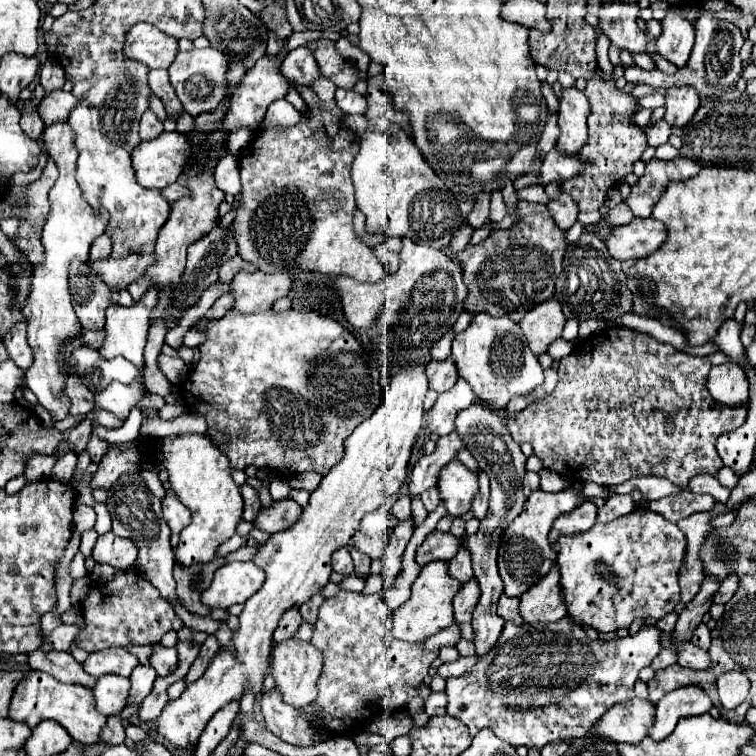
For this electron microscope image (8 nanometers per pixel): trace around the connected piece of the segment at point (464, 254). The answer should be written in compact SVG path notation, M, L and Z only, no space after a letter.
M519 201L519 211L521 211L521 221L515 223L507 231L495 231L489 235L483 243L479 245L467 245L457 257L463 263L463 281L467 285L467 299L463 303L463 309L469 315L475 313L487 313L493 317L511 317L515 323L537 303L551 299L555 293L555 279L561 273L561 261L563 253L567 249L567 233L551 221L551 213L547 213L547 207L541 203L529 203L529 201Z

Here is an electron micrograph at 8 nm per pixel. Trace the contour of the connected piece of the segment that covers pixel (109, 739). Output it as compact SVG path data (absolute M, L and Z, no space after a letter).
M111 715L107 719L107 725L101 731L101 741L117 745L117 743L123 743L123 739L125 739L125 729L121 725L121 715Z

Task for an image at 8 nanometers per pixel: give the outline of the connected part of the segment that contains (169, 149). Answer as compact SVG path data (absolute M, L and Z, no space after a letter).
M163 131L161 137L141 141L131 153L137 181L149 189L163 189L175 183L187 161L187 149L191 145L177 131Z

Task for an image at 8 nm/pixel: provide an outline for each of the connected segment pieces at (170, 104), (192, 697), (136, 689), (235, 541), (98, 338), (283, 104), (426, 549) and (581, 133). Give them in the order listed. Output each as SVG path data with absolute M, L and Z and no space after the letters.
M165 69L149 71L147 81L149 81L149 89L153 91L153 95L157 95L157 97L163 101L163 105L165 105L165 109L167 109L167 115L177 117L177 113L179 113L183 107L181 107L181 101L177 99L177 95L175 95L173 85L169 83L167 71L165 71Z
M425 365L391 367L391 387L383 393L383 403L345 439L343 459L311 493L309 505L303 509L299 521L283 533L271 535L269 541L259 547L253 561L265 569L267 579L263 587L245 601L245 609L239 615L239 627L231 637L233 649L221 647L209 661L205 673L197 681L187 683L181 697L169 701L157 717L155 733L159 733L173 749L187 751L197 747L201 733L219 709L231 701L241 701L247 689L251 689L253 695L261 693L273 649L271 633L279 625L281 615L291 607L301 607L329 583L331 553L349 543L349 537L359 529L363 515L375 511L403 485L411 447L423 425L423 399L427 393L427 377L423 369Z
M139 665L131 673L131 691L129 691L129 703L141 703L153 689L153 683L157 679L157 673L153 667Z
M235 533L231 539L227 539L227 541L217 549L217 555L227 555L227 553L231 553L231 551L237 551L237 549L243 545L243 541L245 541L245 537L239 535L239 533Z
M83 331L83 343L91 349L99 349L103 343L103 337L105 337L103 331L99 331L99 333L97 331Z
M277 99L275 103L269 105L265 119L261 127L291 126L301 119L299 111L287 101L287 99Z
M435 529L427 535L427 539L417 549L417 563L425 565L435 559L449 561L457 553L457 549L459 549L459 539L455 539L455 535Z
M571 87L563 89L561 107L559 107L559 129L561 135L557 145L567 155L577 155L587 141L587 117L589 117L589 101L583 91Z

